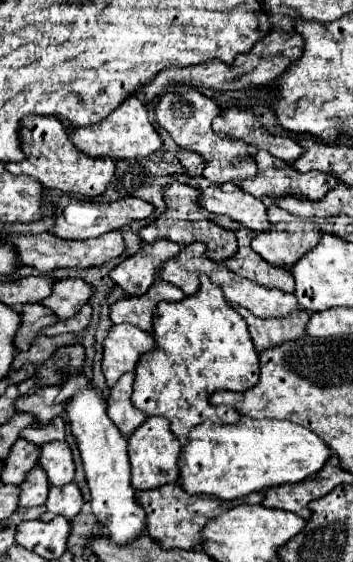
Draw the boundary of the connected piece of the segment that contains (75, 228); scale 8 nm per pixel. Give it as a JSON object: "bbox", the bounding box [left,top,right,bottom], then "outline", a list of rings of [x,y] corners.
{"bbox":[53,197,155,239],"outline":[[[123,197],[113,203],[93,203],[83,199],[59,199],[57,201],[57,219],[53,233],[61,239],[91,239],[107,231],[121,229],[135,219],[149,219],[155,215],[155,207],[139,197]]]}

